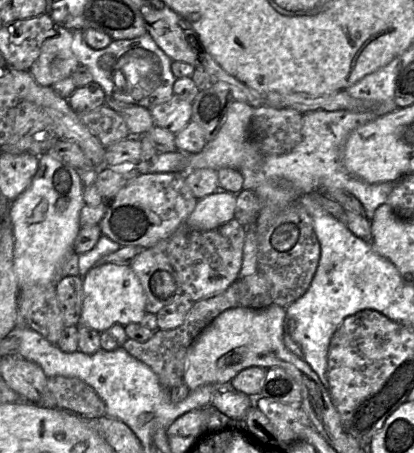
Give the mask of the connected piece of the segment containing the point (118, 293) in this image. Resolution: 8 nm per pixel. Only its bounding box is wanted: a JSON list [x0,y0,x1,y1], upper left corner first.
[80,263,146,332]

